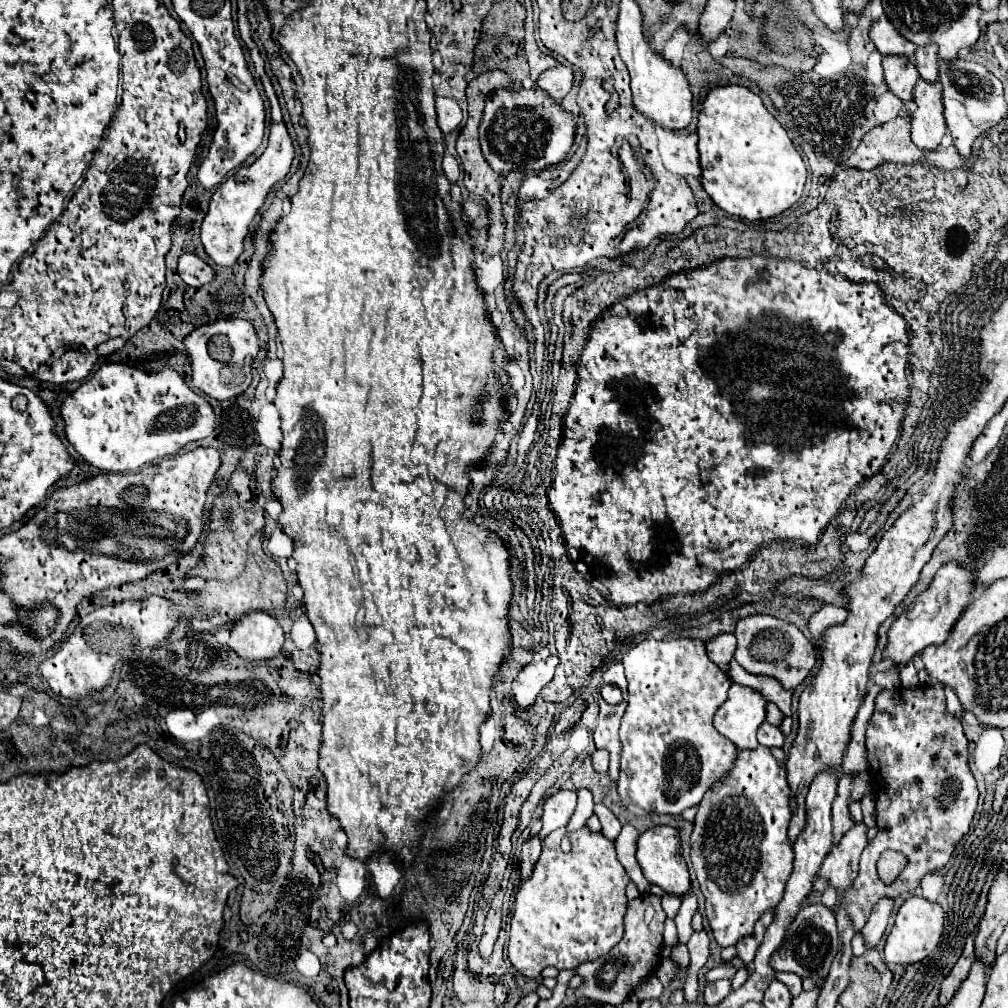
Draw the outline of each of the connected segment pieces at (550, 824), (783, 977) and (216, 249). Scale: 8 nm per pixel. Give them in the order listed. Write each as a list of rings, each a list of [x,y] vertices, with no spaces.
[[[559,789],[557,793],[549,795],[545,799],[545,805],[543,805],[543,815],[541,815],[541,821],[543,821],[543,827],[539,831],[539,837],[547,837],[551,831],[559,829],[559,827],[565,827],[571,819],[571,815],[575,813],[575,805],[577,805],[577,799],[575,799],[575,791],[569,791],[569,789]]]
[[[779,971],[775,975],[775,979],[781,981],[783,985],[787,985],[789,991],[791,991],[791,995],[799,995],[803,991],[801,989],[801,977],[797,977],[797,973],[783,973],[783,971]]]
[[[239,23],[239,33],[241,33],[241,39],[245,41],[245,45],[249,49],[255,71],[259,73],[265,95],[271,103],[271,123],[269,123],[269,143],[265,147],[265,151],[261,153],[261,157],[253,165],[237,169],[221,187],[217,187],[217,191],[213,193],[211,203],[209,203],[209,211],[203,219],[201,243],[207,251],[207,255],[221,267],[231,267],[237,261],[237,257],[243,253],[243,239],[247,235],[247,227],[249,227],[251,219],[255,217],[257,209],[263,205],[263,199],[267,197],[269,189],[287,175],[291,161],[293,161],[293,143],[289,139],[289,133],[287,133],[287,127],[285,127],[285,121],[283,121],[283,115],[281,115],[281,109],[279,109],[275,89],[273,89],[265,69],[263,69],[263,59],[259,57],[259,49],[251,39],[249,23]]]

